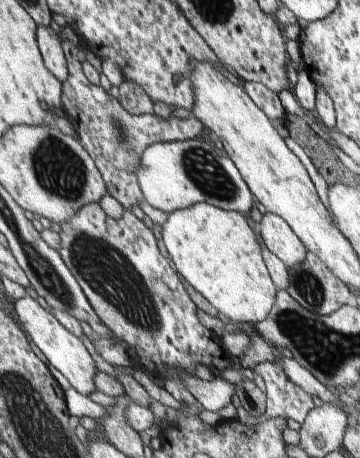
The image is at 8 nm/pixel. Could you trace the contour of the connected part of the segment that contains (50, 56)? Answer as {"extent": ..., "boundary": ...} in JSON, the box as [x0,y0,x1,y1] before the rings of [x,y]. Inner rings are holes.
{"extent":[39,26,68,82],"boundary":[[[39,26],[39,49],[47,69],[62,82],[68,76],[67,60],[59,33],[52,26]]]}

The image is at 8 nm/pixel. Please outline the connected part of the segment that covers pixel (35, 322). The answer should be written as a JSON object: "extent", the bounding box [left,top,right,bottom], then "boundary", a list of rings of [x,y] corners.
{"extent":[14,295,98,396],"boundary":[[[30,295],[14,300],[14,307],[24,330],[28,331],[32,337],[32,342],[46,356],[49,364],[62,380],[68,380],[80,394],[86,396],[98,390],[95,382],[96,366],[94,366],[94,360],[92,360],[90,352],[86,350],[82,340],[72,336],[46,308],[42,308],[36,300],[32,300]]]}

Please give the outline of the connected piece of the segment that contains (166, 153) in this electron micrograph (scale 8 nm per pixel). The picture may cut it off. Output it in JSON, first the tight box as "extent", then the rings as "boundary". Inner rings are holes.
{"extent":[138,136,256,215],"boundary":[[[207,136],[154,143],[143,154],[143,165],[140,165],[138,174],[144,200],[150,206],[167,213],[187,209],[196,203],[208,203],[248,215],[256,202],[239,167],[222,152],[222,147],[215,140],[210,140]]]}

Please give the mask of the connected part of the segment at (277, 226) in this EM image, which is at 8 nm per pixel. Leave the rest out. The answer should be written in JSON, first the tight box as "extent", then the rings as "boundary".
{"extent":[259,213,307,269],"boundary":[[[266,213],[259,229],[263,246],[278,256],[288,269],[305,261],[307,254],[303,241],[280,215]]]}

